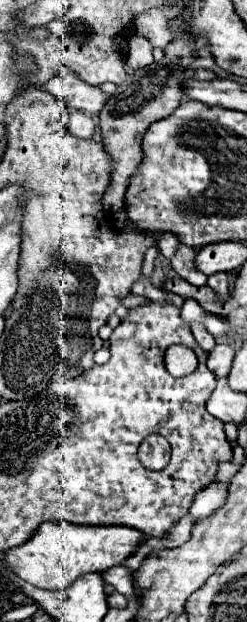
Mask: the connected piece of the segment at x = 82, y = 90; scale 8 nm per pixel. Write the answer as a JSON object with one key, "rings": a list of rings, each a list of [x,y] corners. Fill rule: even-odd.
{"rings":[[[69,69],[57,73],[49,83],[43,85],[43,89],[53,93],[67,109],[81,109],[91,115],[97,115],[109,99],[109,95],[99,87],[83,83]]]}

